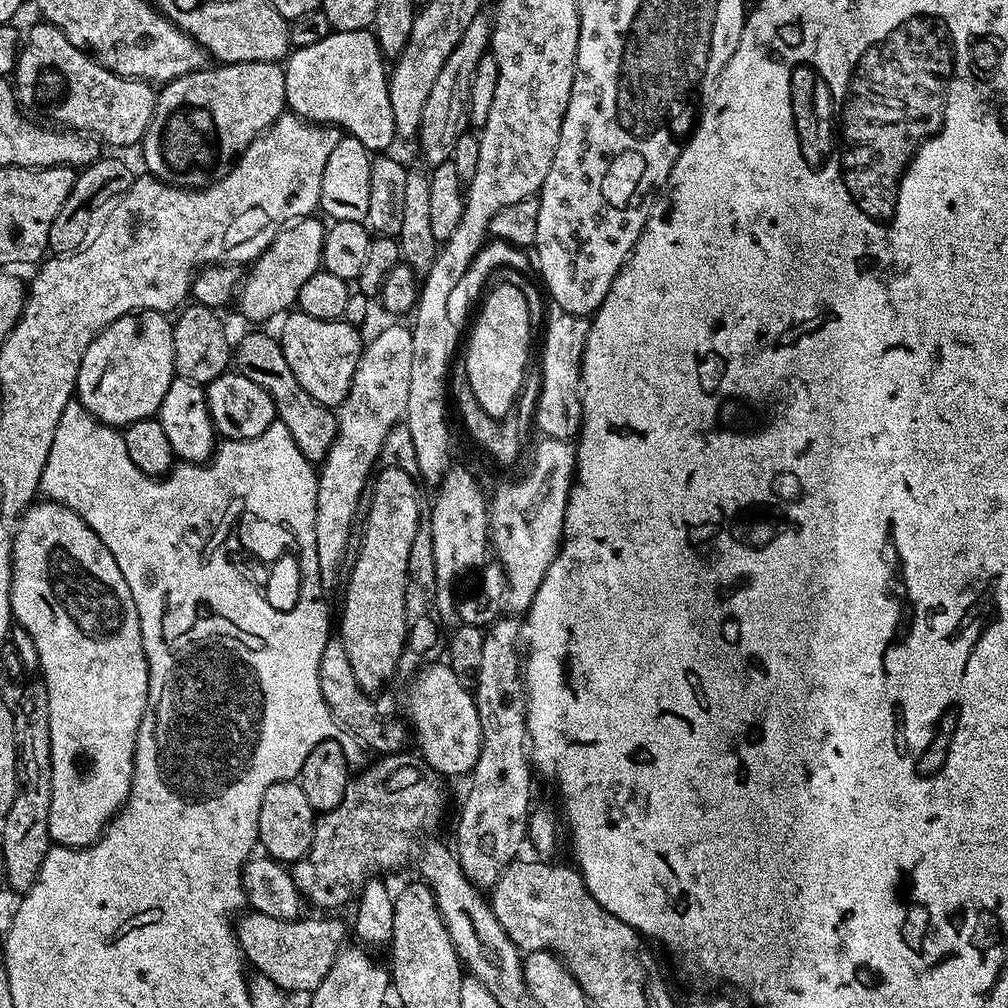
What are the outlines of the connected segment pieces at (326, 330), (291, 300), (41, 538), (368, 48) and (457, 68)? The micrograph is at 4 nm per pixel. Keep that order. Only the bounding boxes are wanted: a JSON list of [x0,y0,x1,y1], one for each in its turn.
[[278,310,362,409],[238,214,325,320],[12,498,148,848],[283,29,397,154],[418,13,491,166]]

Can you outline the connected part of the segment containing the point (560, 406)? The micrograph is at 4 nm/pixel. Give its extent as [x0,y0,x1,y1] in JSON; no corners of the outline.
[534,314,588,441]

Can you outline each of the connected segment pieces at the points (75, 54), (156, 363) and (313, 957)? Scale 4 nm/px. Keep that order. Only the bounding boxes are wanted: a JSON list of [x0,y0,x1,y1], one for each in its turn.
[[14,22,157,148],[75,310,176,430],[234,910,346,994]]

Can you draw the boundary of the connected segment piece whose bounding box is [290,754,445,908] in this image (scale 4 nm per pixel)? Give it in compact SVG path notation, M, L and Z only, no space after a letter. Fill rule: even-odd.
M384 754L359 769L349 779L346 794L334 810L316 816L310 850L291 865L290 871L296 889L305 901L313 900L320 908L336 908L351 901L369 879L371 868L400 868L413 855L412 843L424 827L432 828L440 820L444 808L444 784L440 773L428 764L418 762L415 755Z

